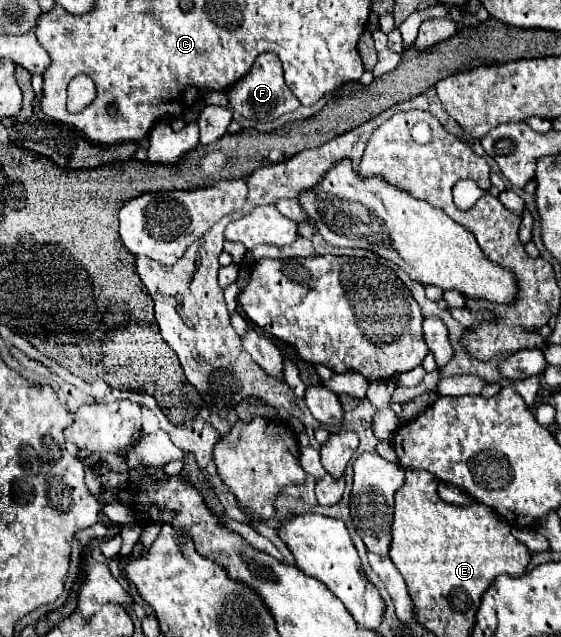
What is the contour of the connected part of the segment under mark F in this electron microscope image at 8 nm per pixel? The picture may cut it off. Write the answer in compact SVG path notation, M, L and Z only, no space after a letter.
M262 53L256 59L256 65L248 73L248 77L238 81L228 91L228 101L230 101L230 109L234 109L242 117L254 119L254 121L274 121L274 119L282 117L284 113L292 113L300 107L300 101L294 97L294 93L284 83L282 63L276 57L276 53Z

